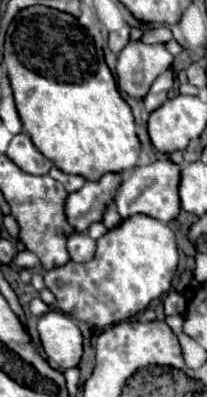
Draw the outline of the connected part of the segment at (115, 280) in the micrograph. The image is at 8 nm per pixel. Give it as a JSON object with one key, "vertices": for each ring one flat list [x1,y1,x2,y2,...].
{"vertices":[[136,214,98,240,94,260,84,264,70,260,64,266,52,268,44,272,44,284,56,296,56,306,64,314,106,328,146,310,154,298,166,294,176,266,178,250,174,232,156,218]]}

